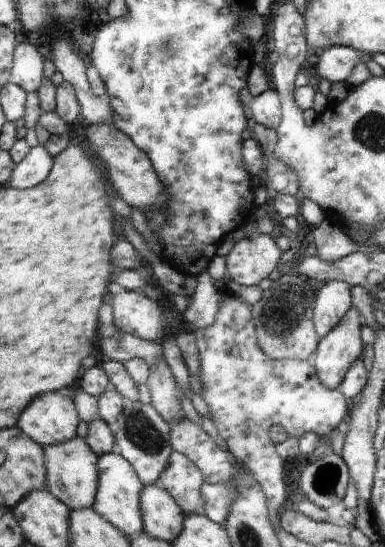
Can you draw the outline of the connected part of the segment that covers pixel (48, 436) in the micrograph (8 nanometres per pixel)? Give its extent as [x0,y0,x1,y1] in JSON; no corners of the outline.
[19,391,81,449]

